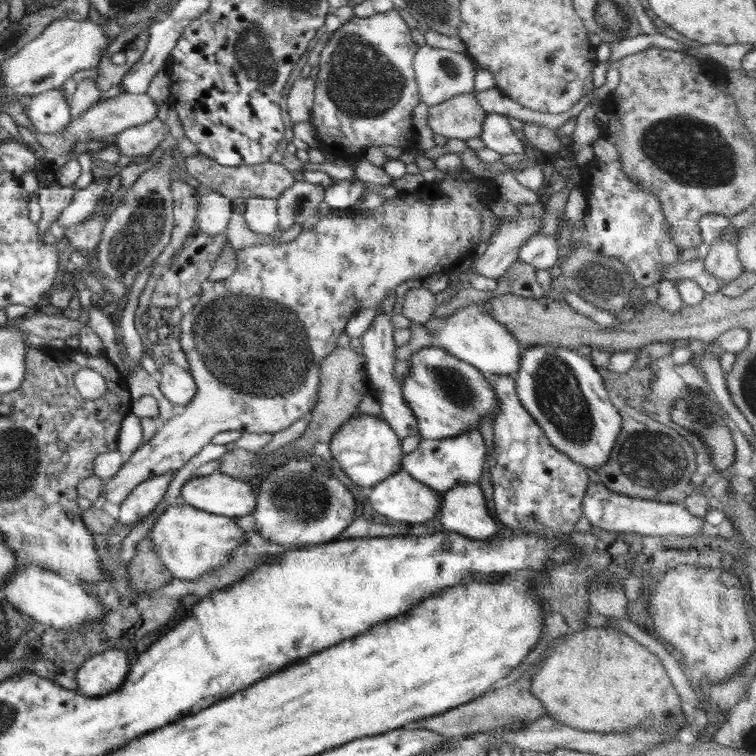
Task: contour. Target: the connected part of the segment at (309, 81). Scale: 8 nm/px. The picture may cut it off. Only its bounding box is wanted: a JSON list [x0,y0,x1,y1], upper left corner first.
[286,77,315,123]

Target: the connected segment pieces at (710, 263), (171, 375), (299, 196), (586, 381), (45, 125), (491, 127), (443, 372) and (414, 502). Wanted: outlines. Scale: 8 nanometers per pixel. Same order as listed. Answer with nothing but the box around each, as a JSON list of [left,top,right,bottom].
[[703,238,744,284],[157,364,198,406],[276,181,325,231],[514,344,623,472],[26,89,71,134],[480,113,524,155],[402,345,498,439],[368,470,442,525]]

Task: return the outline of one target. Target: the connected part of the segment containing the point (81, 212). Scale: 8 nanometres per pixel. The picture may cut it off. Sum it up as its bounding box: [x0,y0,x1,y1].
[57,178,109,230]

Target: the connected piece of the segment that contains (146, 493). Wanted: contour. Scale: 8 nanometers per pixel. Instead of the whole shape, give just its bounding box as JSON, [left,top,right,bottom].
[119,470,178,524]

